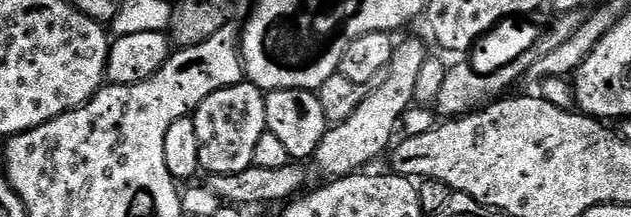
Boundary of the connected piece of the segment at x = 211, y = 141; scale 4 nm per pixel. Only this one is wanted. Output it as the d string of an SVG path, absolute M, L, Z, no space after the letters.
M244 83L230 85L199 104L193 116L197 127L199 168L207 175L233 175L253 165L253 150L261 135L267 132L264 90Z

